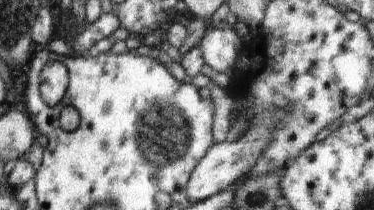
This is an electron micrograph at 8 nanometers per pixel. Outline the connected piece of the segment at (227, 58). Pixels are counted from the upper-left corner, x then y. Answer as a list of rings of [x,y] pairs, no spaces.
[[[209,25],[200,42],[203,60],[213,70],[227,73],[227,70],[237,66],[237,54],[242,43],[243,40],[233,28],[214,28]]]

